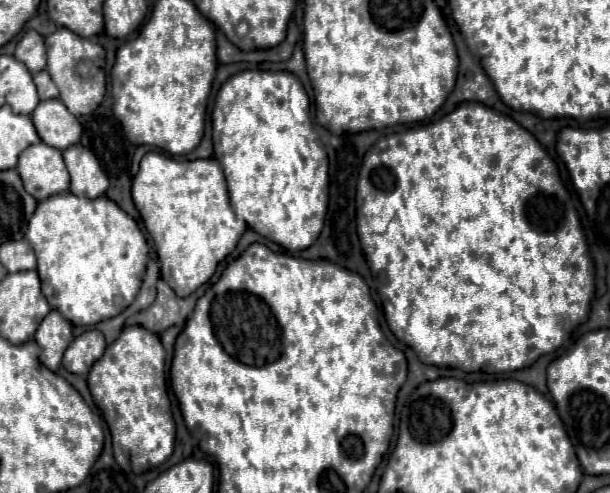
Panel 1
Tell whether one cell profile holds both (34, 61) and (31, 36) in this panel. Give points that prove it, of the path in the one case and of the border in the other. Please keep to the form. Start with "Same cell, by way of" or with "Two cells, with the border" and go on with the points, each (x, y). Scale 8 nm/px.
Same cell, by way of (38, 48)

